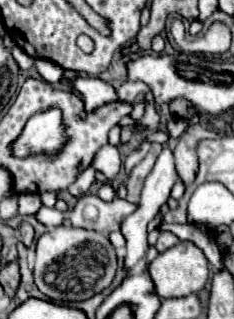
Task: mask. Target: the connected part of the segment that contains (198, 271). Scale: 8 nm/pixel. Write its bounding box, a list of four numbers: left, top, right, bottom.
[149,241,209,297]

